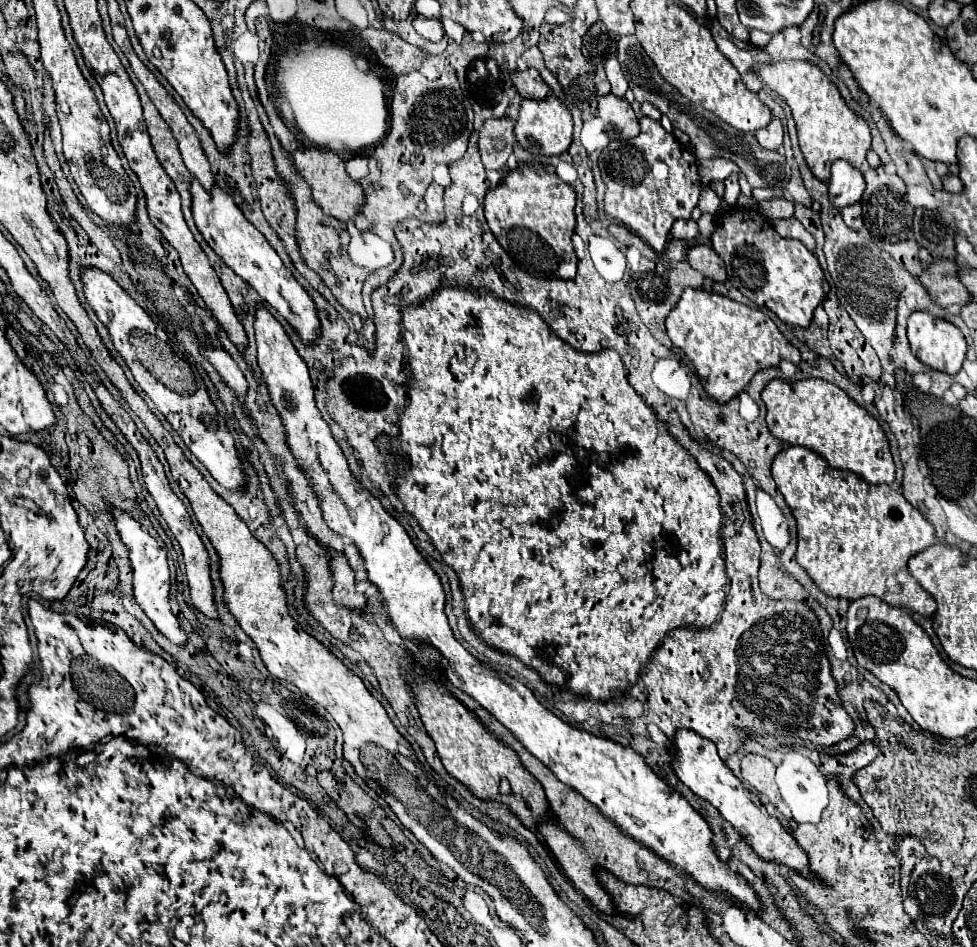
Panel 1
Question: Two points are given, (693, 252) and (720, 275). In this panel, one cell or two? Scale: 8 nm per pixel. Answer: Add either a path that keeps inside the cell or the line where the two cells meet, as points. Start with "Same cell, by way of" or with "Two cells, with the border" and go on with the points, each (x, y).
Same cell, by way of (704, 268)

